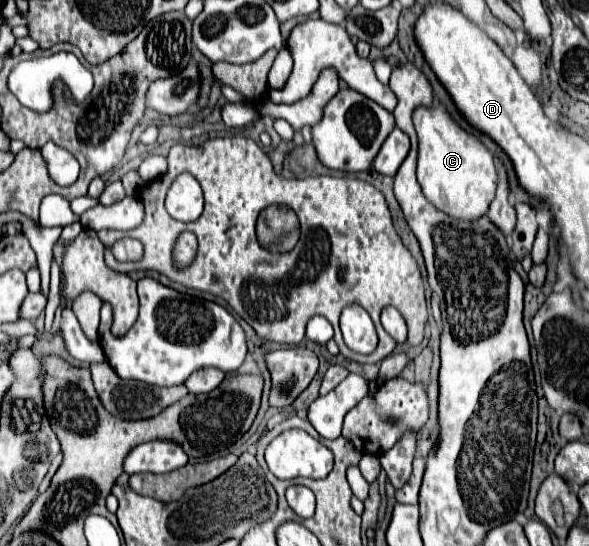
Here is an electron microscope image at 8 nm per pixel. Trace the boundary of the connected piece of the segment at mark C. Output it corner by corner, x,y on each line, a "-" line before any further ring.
435,102
431,108
417,108
413,122
419,136
417,180
427,200
437,210
443,210
459,220
485,216
497,190
497,172
491,152
479,138
467,134
459,124
455,124
439,102

